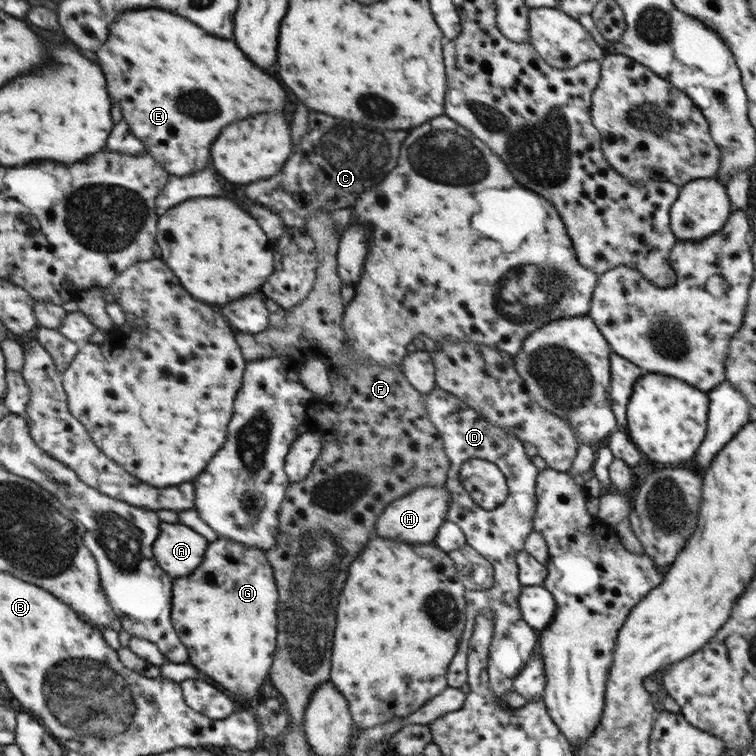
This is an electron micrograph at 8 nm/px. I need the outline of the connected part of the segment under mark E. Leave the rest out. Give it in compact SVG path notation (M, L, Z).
M160 8L125 12L111 26L108 42L96 54L109 80L113 103L121 105L123 118L130 122L131 130L173 175L186 177L208 168L212 162L212 144L226 126L256 114L282 112L290 104L280 80L252 62L235 40L206 32L193 20Z

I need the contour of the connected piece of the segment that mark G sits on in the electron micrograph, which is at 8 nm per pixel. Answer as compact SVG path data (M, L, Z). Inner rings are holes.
M230 538L218 540L210 546L206 564L198 568L194 576L178 578L176 590L173 592L173 621L189 648L191 663L226 689L250 700L256 698L258 694L263 696L262 692L266 692L266 684L271 682L274 660L278 658L277 612L280 592L267 553L247 544L238 544L237 540Z

